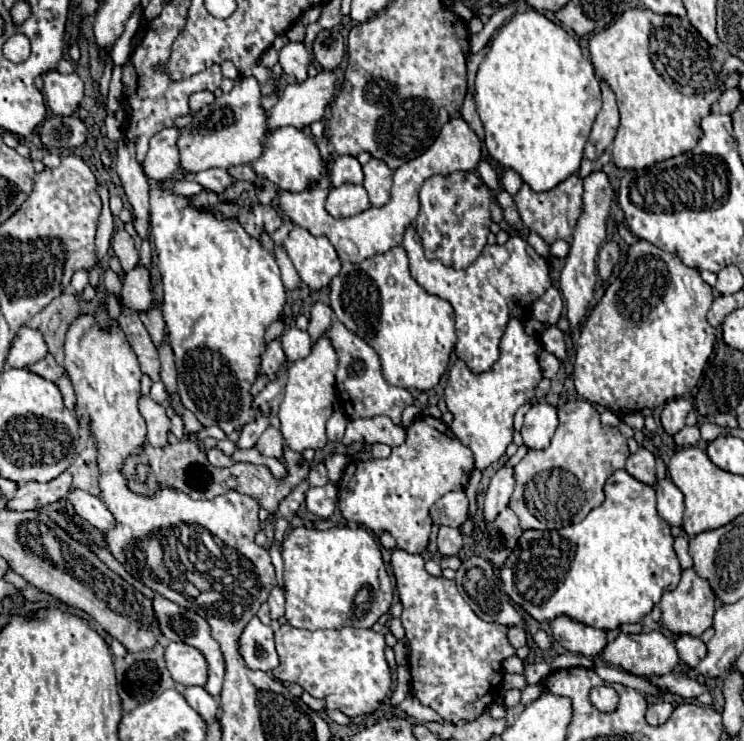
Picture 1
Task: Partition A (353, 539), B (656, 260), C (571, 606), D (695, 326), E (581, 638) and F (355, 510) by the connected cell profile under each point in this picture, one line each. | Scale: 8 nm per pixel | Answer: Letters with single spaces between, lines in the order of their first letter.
A
B D
C
E
F

